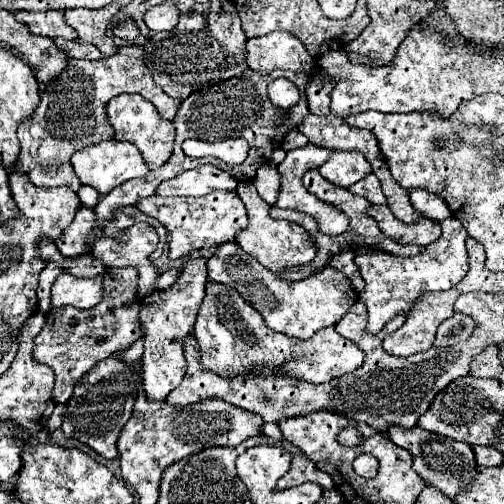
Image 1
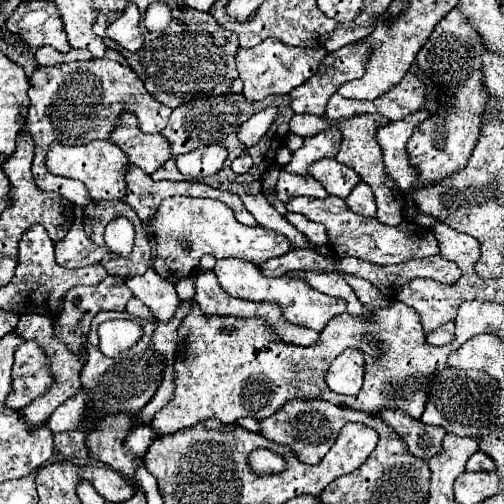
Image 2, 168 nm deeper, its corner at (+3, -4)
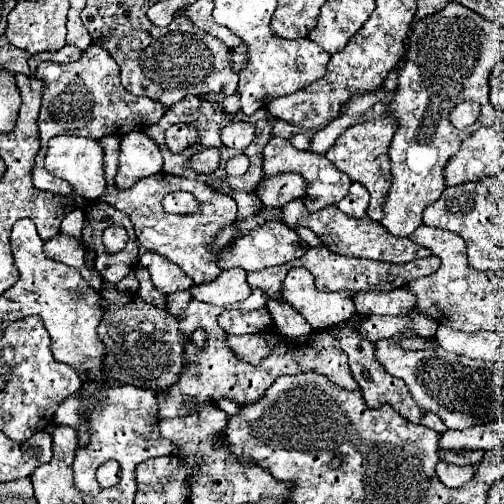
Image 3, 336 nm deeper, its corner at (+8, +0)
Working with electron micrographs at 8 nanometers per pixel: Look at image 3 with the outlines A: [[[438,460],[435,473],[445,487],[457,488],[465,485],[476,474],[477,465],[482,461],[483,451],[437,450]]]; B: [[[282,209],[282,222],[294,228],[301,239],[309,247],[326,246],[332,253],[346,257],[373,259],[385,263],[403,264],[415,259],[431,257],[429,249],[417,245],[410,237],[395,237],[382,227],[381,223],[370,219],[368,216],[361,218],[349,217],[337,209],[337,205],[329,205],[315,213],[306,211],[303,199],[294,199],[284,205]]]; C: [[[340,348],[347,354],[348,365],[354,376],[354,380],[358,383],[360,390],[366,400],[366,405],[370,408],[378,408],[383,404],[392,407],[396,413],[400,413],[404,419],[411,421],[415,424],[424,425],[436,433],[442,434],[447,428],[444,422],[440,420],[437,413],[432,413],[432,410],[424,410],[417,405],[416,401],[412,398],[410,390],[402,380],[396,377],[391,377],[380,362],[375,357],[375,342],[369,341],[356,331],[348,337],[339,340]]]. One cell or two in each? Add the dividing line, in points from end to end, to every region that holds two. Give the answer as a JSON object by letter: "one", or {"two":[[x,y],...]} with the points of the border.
{"A":{"two":[[438,459],[440,458],[454,464],[474,464],[476,466]]},"B":{"two":[[292,227],[305,226],[309,228],[323,245]]},"C":"one"}

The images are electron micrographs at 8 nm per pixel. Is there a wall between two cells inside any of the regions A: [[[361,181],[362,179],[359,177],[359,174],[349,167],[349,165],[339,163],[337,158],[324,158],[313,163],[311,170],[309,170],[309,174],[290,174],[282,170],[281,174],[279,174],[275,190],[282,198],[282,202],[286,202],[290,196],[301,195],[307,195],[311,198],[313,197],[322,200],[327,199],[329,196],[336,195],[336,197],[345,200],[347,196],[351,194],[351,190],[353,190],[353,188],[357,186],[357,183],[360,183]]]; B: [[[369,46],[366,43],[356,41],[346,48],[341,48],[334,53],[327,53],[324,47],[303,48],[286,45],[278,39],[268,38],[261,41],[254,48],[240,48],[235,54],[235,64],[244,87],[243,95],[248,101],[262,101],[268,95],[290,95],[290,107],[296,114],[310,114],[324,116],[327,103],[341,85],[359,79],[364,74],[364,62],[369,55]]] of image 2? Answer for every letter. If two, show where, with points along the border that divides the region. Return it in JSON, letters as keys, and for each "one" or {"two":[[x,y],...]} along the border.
{"A":{"two":[[309,174],[312,174],[320,182],[329,195]]},"B":{"two":[[328,54],[320,61],[318,69],[311,76],[287,93]]}}

